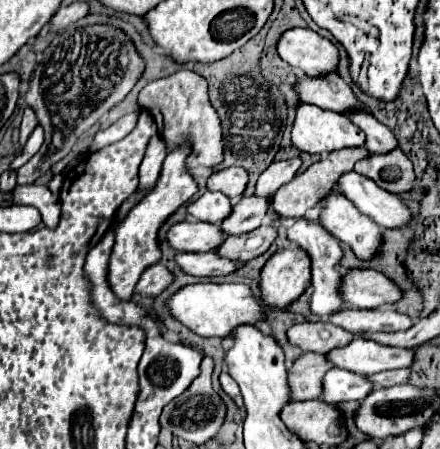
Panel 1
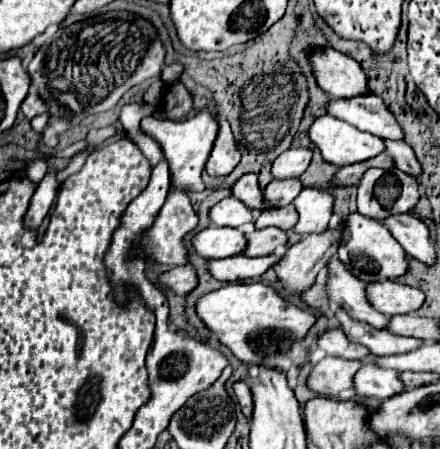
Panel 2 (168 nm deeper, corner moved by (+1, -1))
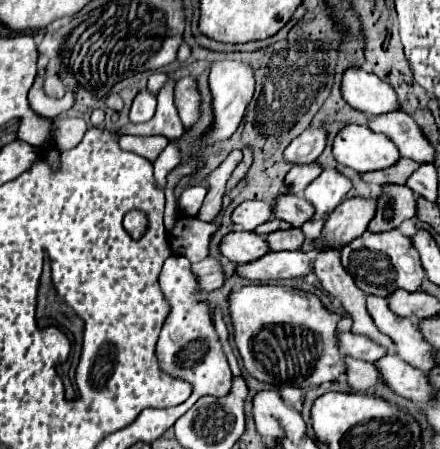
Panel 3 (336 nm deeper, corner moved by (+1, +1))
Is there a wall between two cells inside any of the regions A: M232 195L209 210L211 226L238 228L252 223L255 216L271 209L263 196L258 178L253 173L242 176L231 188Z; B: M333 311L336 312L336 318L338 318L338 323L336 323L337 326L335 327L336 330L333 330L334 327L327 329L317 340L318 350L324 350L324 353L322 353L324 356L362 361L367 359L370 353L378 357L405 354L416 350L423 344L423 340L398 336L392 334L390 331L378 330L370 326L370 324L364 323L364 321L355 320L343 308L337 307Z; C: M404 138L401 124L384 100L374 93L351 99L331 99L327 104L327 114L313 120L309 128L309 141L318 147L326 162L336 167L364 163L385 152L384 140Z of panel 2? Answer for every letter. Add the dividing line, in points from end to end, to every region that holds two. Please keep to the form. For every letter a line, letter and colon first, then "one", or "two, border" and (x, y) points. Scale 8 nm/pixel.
A: two, border (232, 195), (240, 199), (253, 212), (254, 216)
B: two, border (337, 326), (351, 341), (361, 343), (371, 352)
C: two, border (327, 112), (329, 115), (343, 119), (360, 130), (368, 131), (383, 140)

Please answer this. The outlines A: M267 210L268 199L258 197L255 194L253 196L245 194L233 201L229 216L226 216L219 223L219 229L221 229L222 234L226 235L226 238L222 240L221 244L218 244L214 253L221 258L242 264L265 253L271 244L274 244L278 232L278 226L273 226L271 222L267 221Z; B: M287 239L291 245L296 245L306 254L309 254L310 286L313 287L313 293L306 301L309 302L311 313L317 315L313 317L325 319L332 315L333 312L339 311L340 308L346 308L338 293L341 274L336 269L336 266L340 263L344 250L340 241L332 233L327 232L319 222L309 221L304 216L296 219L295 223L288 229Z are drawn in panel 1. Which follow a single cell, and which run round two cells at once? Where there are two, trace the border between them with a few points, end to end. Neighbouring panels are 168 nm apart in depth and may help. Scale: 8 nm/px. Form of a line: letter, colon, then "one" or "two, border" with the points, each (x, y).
A: two, border (266, 221), (243, 234), (226, 236)
B: one

